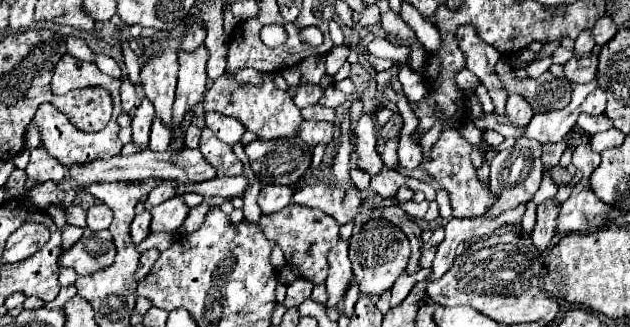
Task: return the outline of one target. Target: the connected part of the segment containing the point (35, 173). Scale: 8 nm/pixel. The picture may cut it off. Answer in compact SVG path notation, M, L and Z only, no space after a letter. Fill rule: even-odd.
M37 147L31 151L31 161L29 161L25 173L27 173L25 187L31 189L33 185L43 185L47 181L59 183L65 177L65 167L55 157L49 157L45 153L45 149Z

